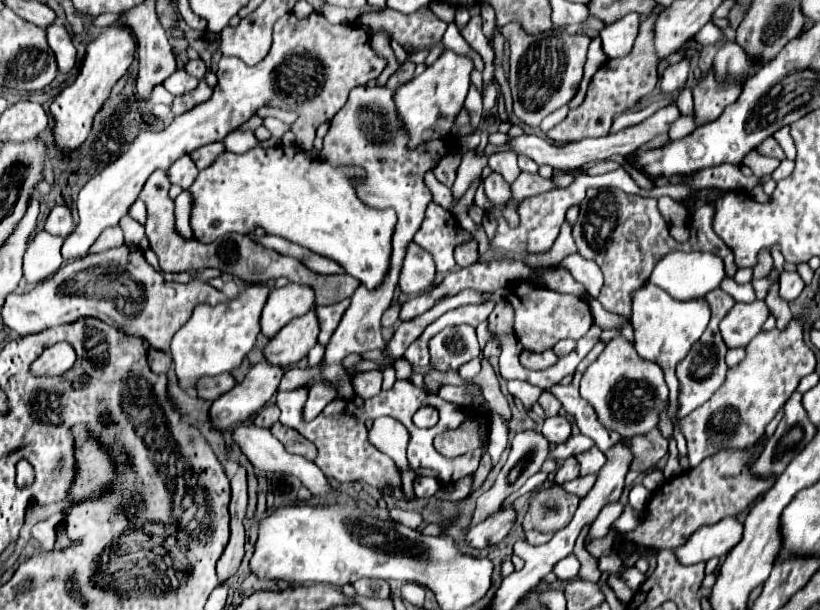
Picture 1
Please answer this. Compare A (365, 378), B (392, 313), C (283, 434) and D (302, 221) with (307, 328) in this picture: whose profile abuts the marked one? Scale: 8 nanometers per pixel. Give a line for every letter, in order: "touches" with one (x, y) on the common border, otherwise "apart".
A: apart
B: apart
C: apart
D: apart

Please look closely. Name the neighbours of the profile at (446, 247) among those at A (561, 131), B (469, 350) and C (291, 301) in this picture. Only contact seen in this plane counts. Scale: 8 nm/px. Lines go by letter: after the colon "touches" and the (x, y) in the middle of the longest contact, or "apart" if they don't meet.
A: apart
B: apart
C: apart

